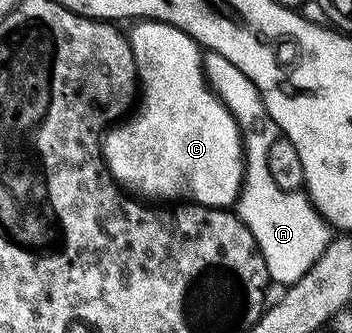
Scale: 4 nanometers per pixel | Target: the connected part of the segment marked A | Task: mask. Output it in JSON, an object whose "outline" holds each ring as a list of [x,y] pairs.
{"outline":[[[208,53],[204,57],[204,75],[212,87],[212,92],[234,115],[244,142],[244,184],[240,186],[235,212],[244,220],[246,227],[250,227],[250,235],[254,235],[258,243],[269,278],[290,286],[302,279],[302,275],[310,271],[322,251],[326,251],[330,240],[330,227],[313,207],[305,192],[284,192],[271,178],[270,170],[266,168],[266,159],[272,142],[268,129],[273,128],[273,123],[260,94],[250,91],[248,77],[238,67],[234,67],[230,59],[217,53]]]}

